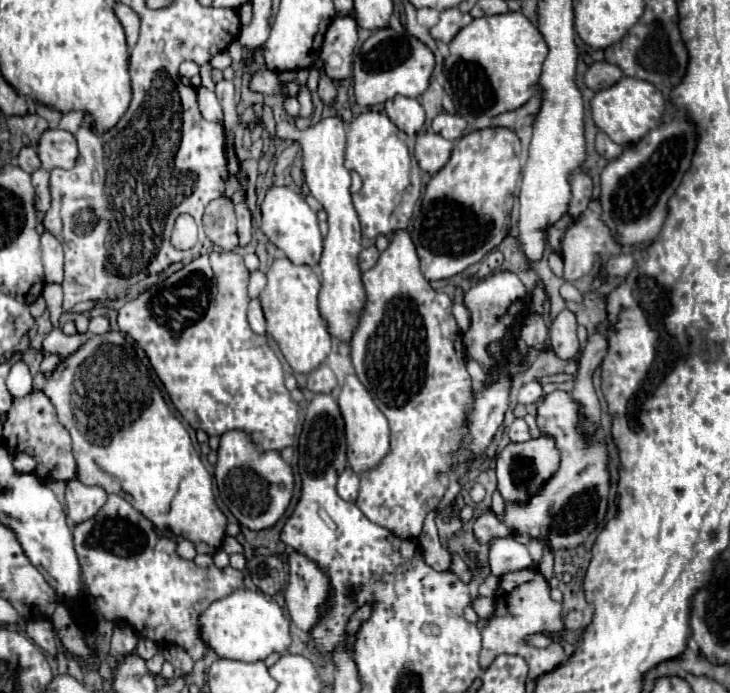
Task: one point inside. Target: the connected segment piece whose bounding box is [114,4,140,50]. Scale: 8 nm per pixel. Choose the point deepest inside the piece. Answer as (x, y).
(128, 18)

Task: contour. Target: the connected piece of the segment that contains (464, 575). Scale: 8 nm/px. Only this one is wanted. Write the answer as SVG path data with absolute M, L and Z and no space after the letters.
M450 552L452 554L452 562L450 562L450 572L454 572L456 576L460 576L460 580L464 580L464 584L468 584L468 582L472 582L472 578L474 578L474 574L472 574L472 568L458 556L458 554L454 554L454 552Z

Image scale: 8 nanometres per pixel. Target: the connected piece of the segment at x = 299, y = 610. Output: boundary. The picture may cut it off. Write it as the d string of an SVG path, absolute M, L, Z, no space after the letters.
M290 552L288 554L288 588L286 608L292 622L306 634L318 622L322 604L330 594L330 582L326 574L310 558Z

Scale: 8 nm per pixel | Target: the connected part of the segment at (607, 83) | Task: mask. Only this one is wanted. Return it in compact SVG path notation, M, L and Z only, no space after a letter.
M594 62L586 76L584 76L584 82L588 88L592 90L604 90L604 88L610 88L612 84L616 84L618 80L622 78L622 70L614 64L608 64L608 62Z

